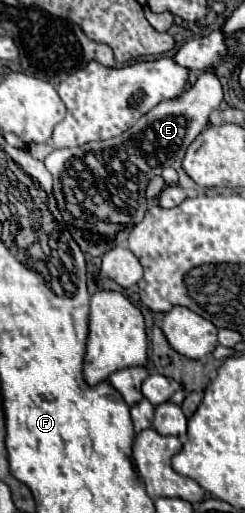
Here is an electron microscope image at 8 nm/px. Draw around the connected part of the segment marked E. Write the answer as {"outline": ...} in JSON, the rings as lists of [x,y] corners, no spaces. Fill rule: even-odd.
{"outline":[[[206,71],[180,97],[162,101],[160,105],[150,109],[146,115],[142,115],[142,119],[138,119],[138,123],[134,127],[130,127],[130,131],[126,131],[118,137],[106,139],[106,141],[86,143],[82,147],[54,149],[44,159],[46,169],[54,177],[54,197],[56,197],[56,205],[58,205],[62,217],[64,217],[64,225],[70,231],[72,239],[78,243],[78,247],[84,255],[102,257],[106,251],[110,251],[118,245],[126,245],[128,233],[132,231],[134,225],[138,225],[142,221],[142,217],[148,209],[146,207],[146,187],[148,187],[148,183],[156,175],[160,175],[164,167],[172,165],[174,161],[180,161],[184,157],[188,145],[204,131],[204,127],[208,123],[208,115],[214,109],[218,109],[220,101],[222,101],[222,85],[220,85],[220,81],[214,73]],[[98,219],[106,221],[104,223],[106,231],[102,231],[102,235],[110,235],[110,237],[98,237]]]}

